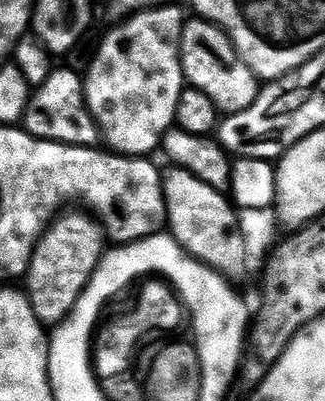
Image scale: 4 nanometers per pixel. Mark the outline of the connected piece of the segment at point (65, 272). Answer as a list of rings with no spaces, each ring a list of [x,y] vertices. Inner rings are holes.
[[[69,212],[58,216],[42,232],[33,252],[29,271],[23,278],[23,289],[31,307],[46,327],[56,327],[69,316],[97,269],[97,264],[107,252],[107,238],[100,224],[84,212]]]

